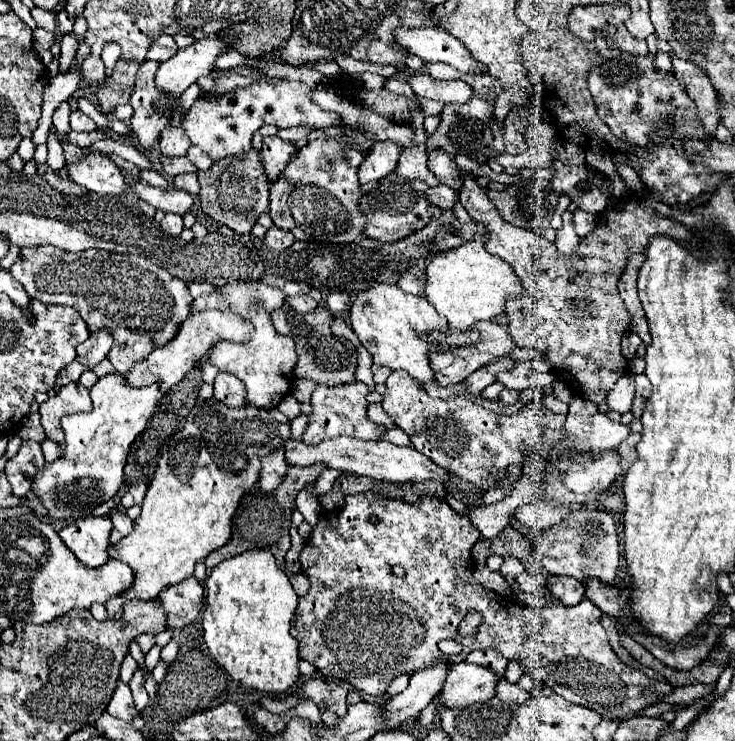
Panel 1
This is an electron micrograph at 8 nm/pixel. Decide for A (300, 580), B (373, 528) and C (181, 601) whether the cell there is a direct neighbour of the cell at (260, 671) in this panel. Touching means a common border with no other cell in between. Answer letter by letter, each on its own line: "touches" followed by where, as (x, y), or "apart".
A: touches (292, 588)
B: touches (291, 633)
C: touches (203, 601)

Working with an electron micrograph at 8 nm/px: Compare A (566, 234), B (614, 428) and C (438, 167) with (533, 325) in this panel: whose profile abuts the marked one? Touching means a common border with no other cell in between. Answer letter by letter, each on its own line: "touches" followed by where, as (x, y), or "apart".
A: touches (565, 253)
B: touches (586, 399)
C: touches (460, 180)

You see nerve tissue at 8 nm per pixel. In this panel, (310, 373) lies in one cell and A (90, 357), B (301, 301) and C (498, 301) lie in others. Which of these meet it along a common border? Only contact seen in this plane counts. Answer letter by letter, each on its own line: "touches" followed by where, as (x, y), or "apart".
A: apart
B: touches (296, 309)
C: apart

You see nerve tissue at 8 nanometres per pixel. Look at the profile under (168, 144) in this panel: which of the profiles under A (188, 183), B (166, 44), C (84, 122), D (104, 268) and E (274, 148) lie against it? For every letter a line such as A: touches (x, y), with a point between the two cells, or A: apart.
A: apart
B: apart
C: apart
D: apart
E: apart

